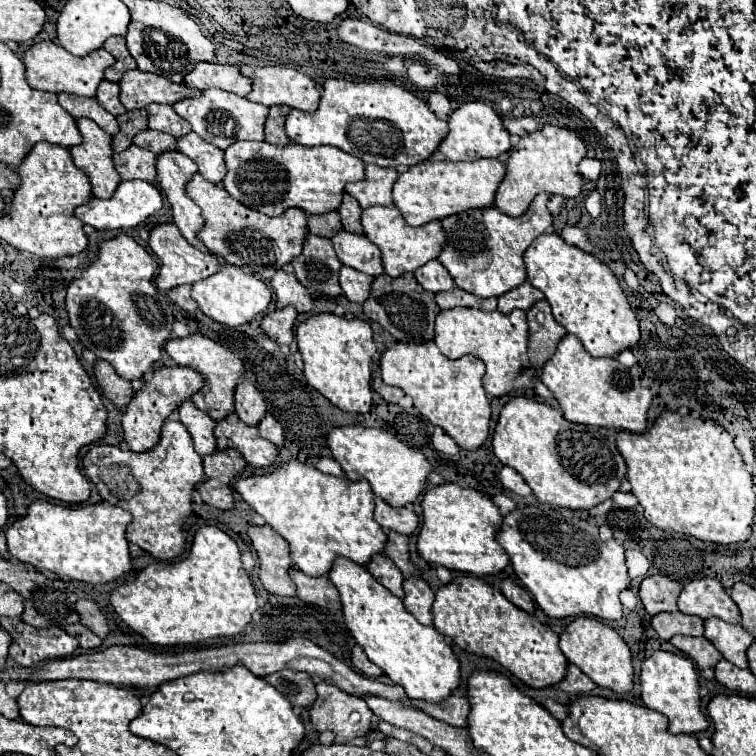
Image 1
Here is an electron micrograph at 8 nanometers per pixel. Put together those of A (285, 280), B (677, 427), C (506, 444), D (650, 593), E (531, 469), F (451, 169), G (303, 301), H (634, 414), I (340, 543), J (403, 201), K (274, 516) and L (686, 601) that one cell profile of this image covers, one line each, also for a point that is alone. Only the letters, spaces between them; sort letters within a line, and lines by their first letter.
A G
B
C E
D
F J
H
I K
L

